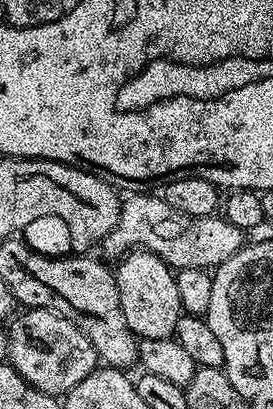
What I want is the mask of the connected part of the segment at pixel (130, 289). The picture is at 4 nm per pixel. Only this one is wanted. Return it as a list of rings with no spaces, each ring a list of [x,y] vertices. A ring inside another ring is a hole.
[[[133,250],[115,265],[118,298],[122,302],[122,314],[126,314],[126,326],[140,340],[172,338],[176,335],[178,318],[182,315],[178,298],[176,272],[168,267],[158,254]]]

